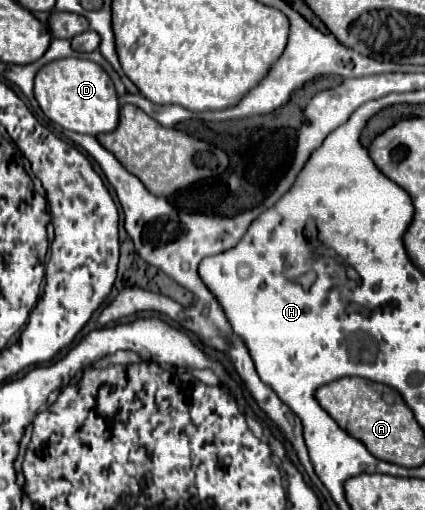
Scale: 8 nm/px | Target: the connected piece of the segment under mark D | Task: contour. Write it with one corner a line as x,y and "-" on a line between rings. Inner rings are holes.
63,58
43,66
35,76
35,98
43,114
65,130
99,136
113,132
119,124
119,102
109,74
95,62

